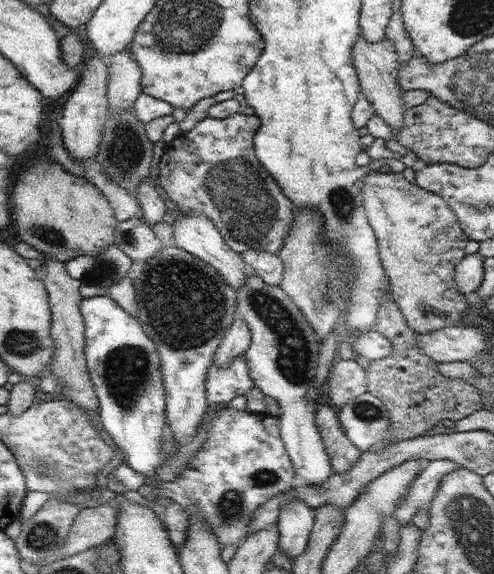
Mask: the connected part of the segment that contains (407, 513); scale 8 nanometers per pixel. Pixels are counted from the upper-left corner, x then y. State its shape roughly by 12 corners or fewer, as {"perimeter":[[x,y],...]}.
{"perimeter":[[426,461],[395,510],[400,525],[431,506],[442,477],[458,464]]}

